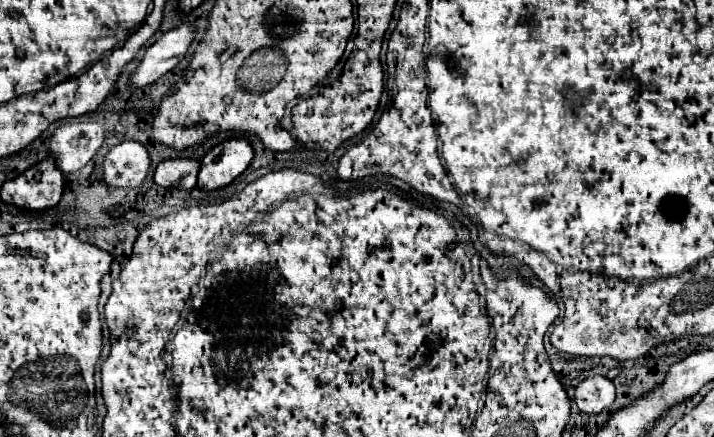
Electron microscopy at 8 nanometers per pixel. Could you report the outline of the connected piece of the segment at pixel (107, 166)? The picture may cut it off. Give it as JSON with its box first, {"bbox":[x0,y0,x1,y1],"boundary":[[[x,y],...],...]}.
{"bbox":[102,141,150,189],"boundary":[[[124,141],[112,147],[104,159],[102,183],[114,189],[140,187],[150,169],[146,145],[138,141]]]}

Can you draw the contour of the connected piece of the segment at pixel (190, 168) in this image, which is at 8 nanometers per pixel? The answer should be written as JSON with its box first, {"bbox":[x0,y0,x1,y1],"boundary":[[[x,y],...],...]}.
{"bbox":[154,159,200,191],"boundary":[[[170,159],[162,161],[154,171],[154,183],[160,187],[178,187],[190,191],[196,187],[200,163],[190,159]]]}

